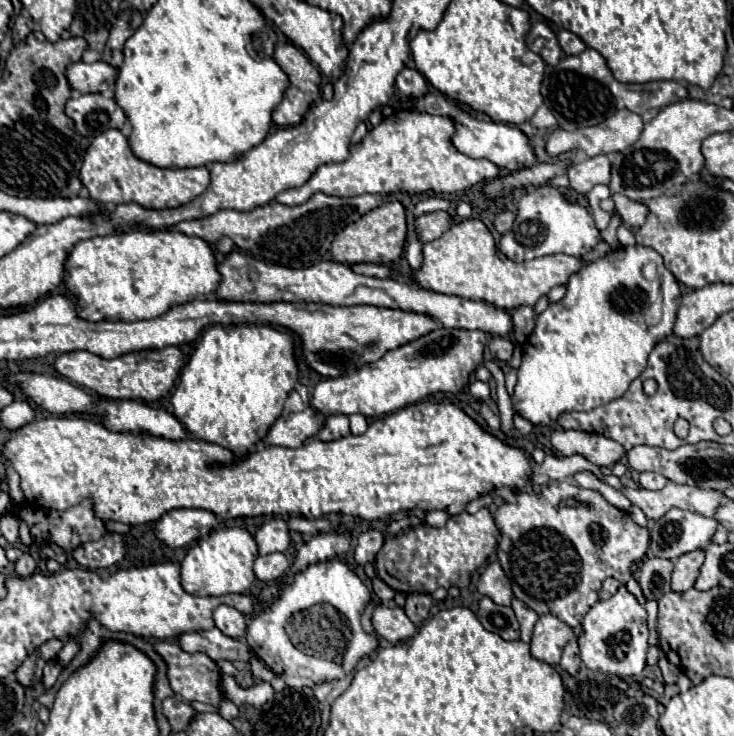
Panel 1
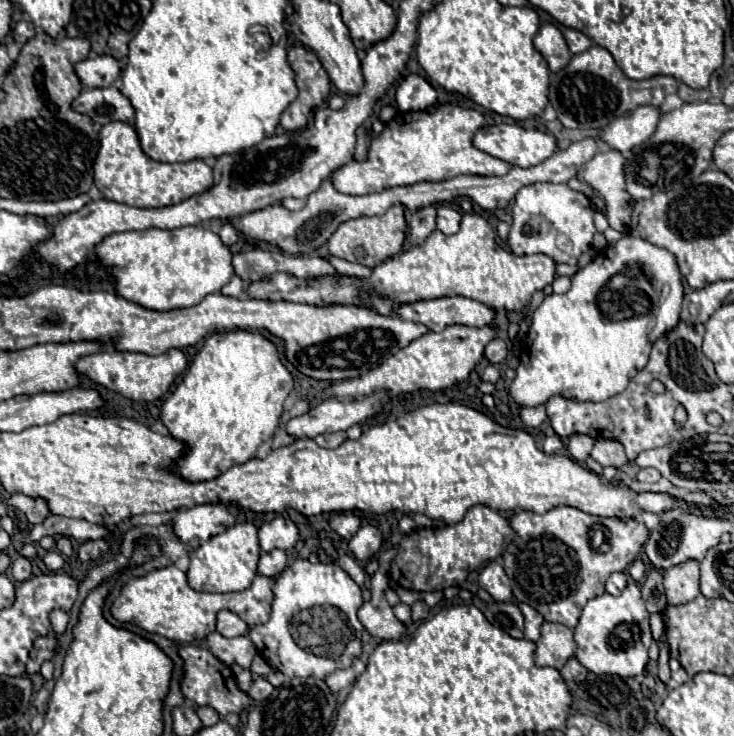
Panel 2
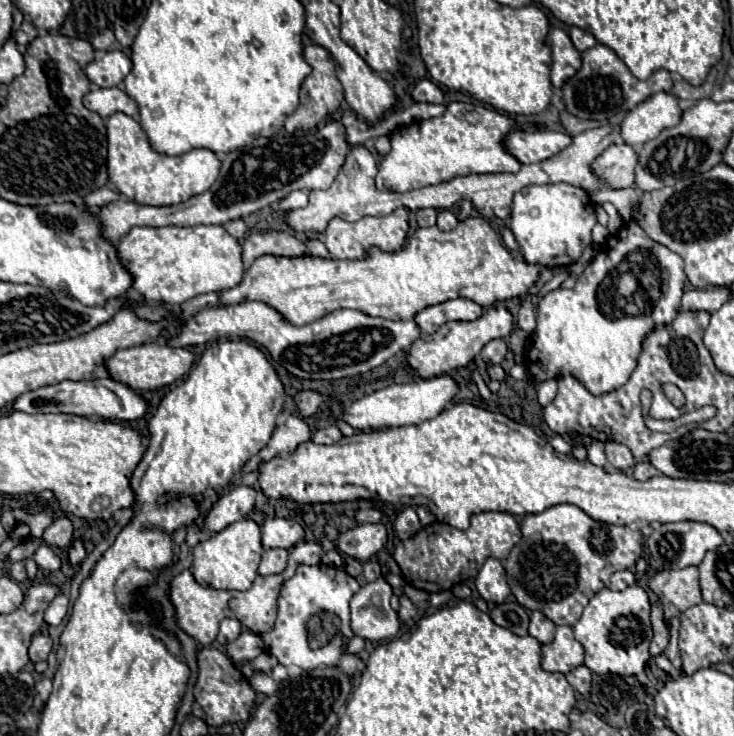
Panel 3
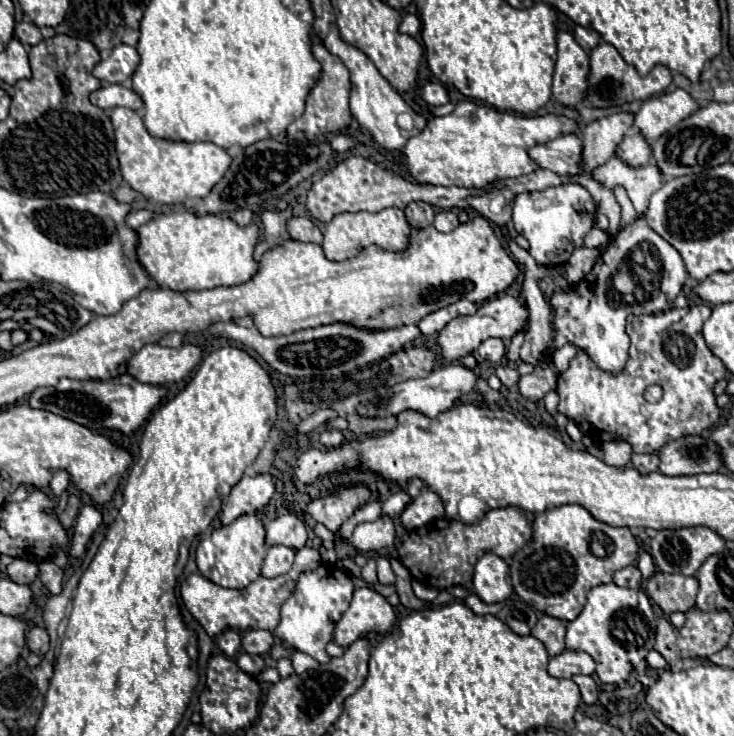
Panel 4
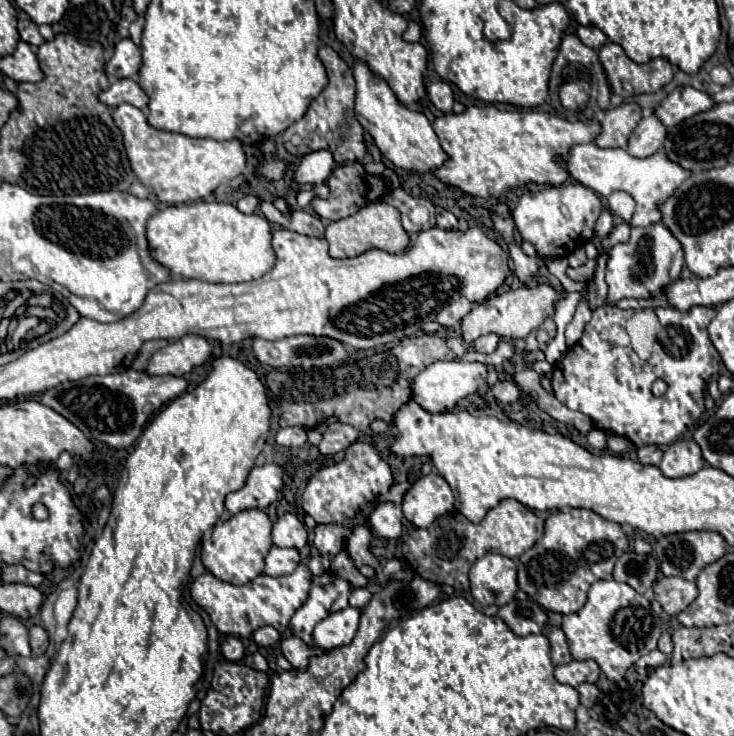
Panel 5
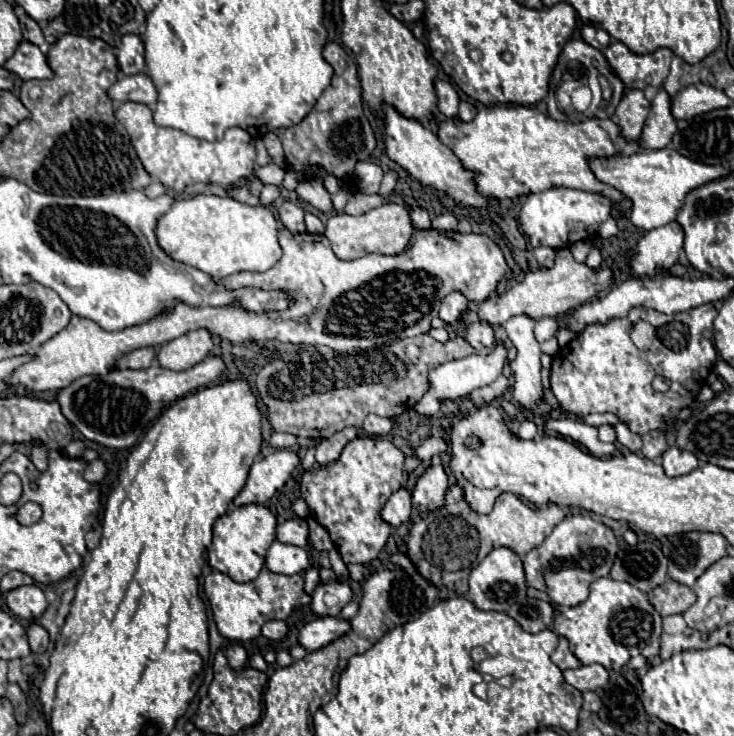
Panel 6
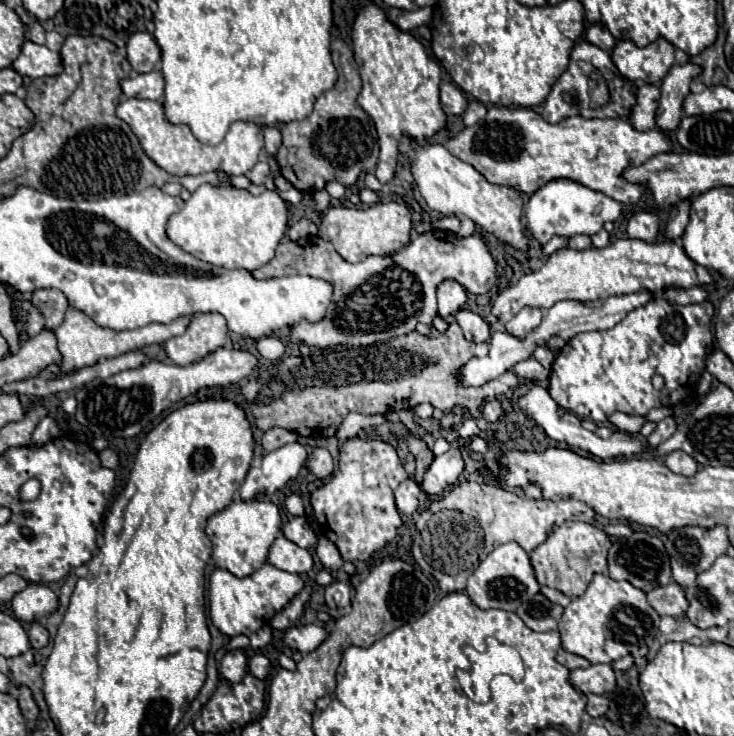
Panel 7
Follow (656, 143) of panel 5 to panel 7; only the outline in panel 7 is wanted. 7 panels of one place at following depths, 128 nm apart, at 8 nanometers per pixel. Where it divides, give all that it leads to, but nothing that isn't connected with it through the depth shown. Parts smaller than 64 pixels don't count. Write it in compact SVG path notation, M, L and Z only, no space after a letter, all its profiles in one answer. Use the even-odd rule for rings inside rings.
M674 64L666 78L662 80L662 96L658 102L658 112L656 112L656 126L664 132L676 130L682 118L682 102L684 96L690 92L690 82L702 72L698 64Z

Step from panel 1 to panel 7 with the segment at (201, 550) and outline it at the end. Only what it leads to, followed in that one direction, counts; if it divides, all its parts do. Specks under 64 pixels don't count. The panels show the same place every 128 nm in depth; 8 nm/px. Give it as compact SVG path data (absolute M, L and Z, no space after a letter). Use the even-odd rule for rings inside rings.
M234 500L224 510L208 518L206 534L212 542L212 560L218 568L224 568L238 578L250 576L266 562L268 548L280 534L280 526L282 518L276 504L268 500Z

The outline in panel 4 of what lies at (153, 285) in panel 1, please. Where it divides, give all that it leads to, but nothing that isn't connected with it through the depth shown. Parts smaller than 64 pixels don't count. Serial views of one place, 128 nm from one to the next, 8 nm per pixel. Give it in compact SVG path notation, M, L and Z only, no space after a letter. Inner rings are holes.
M180 210L160 214L136 232L140 238L138 260L150 278L162 288L186 292L236 286L248 282L258 272L254 248L260 240L260 228L256 224L240 226L226 216L198 216L190 210Z

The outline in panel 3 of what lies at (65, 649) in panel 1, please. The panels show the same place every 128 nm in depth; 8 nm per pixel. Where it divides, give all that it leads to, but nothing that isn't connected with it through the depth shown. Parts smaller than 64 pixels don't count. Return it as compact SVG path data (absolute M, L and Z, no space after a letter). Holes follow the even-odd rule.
M60 594L60 596L56 596L56 598L52 600L52 604L48 606L44 620L46 620L48 624L56 626L56 624L60 624L62 618L66 616L66 610L68 610L68 596L66 596L66 594Z

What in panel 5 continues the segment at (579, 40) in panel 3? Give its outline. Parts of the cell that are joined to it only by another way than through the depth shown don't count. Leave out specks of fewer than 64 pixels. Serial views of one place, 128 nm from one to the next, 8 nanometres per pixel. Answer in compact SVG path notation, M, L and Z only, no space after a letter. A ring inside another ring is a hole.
M580 26L578 28L578 36L580 36L580 40L586 44L586 46L590 46L590 48L594 48L594 50L598 50L600 46L604 46L606 42L608 42L608 36L602 32L602 30L598 30L598 28L594 28L594 26Z

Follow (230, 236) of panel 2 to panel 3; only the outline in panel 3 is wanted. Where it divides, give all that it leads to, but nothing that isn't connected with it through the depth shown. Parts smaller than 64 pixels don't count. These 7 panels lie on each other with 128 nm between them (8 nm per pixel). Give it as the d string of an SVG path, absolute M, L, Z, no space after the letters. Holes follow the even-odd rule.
M230 220L230 222L226 222L224 224L224 228L234 236L234 238L244 238L244 234L246 234L246 224L244 224L244 220Z

